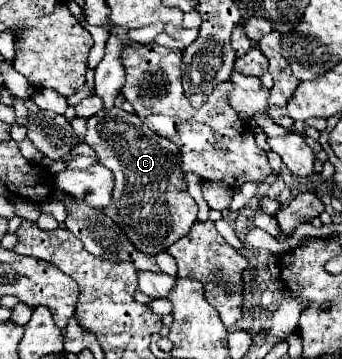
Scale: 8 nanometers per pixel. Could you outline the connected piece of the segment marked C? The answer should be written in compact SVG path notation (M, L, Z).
M112 107L90 117L86 143L94 149L98 161L114 175L112 205L104 209L104 215L128 235L138 251L158 255L190 231L196 223L198 205L186 191L178 147L172 141L158 137L134 113Z

